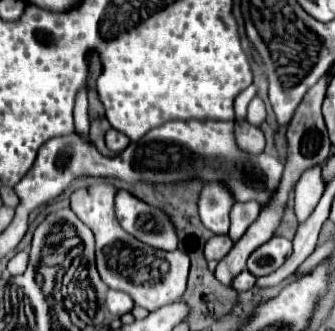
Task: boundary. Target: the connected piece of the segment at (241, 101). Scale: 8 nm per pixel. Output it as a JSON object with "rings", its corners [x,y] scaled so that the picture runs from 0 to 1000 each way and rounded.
{"rings":[[[749,251],[737,269],[725,269],[725,275],[713,281],[699,305],[704,356],[734,353],[743,305],[749,305],[761,287],[767,287],[767,257],[755,257],[755,251]]]}

